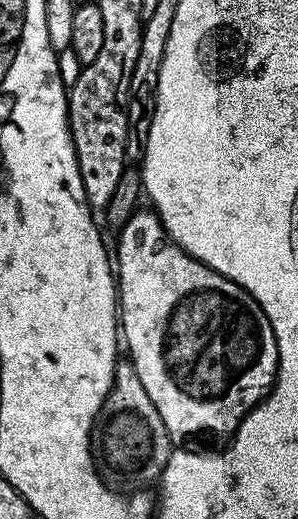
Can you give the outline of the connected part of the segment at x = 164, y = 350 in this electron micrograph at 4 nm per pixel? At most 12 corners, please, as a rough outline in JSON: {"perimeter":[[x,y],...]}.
{"perimeter":[[153,209],[119,235],[129,361],[171,443],[274,388],[276,336]]}

